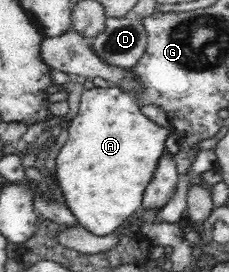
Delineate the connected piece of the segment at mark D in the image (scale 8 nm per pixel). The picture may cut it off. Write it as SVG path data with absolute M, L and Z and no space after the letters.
M134 16L106 20L102 35L90 39L92 50L110 65L132 69L146 53L147 31L141 19Z

